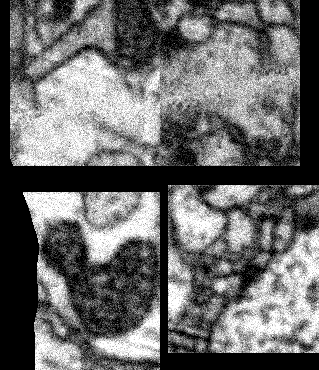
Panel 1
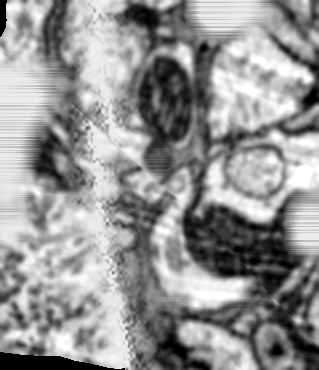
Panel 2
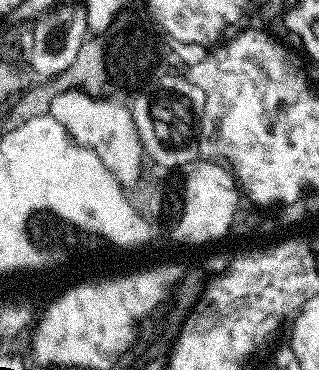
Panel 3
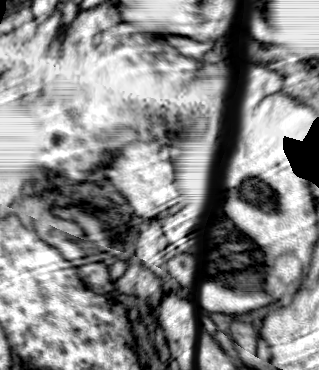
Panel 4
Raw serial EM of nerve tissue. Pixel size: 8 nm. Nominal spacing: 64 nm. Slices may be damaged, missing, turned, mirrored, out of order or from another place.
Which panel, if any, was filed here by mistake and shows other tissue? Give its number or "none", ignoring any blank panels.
none

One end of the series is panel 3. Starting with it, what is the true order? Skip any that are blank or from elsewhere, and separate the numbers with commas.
3, 4, 1, 2

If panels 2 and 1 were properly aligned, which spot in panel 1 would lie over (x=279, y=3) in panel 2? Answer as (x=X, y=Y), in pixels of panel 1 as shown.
(x=71, y=11)

